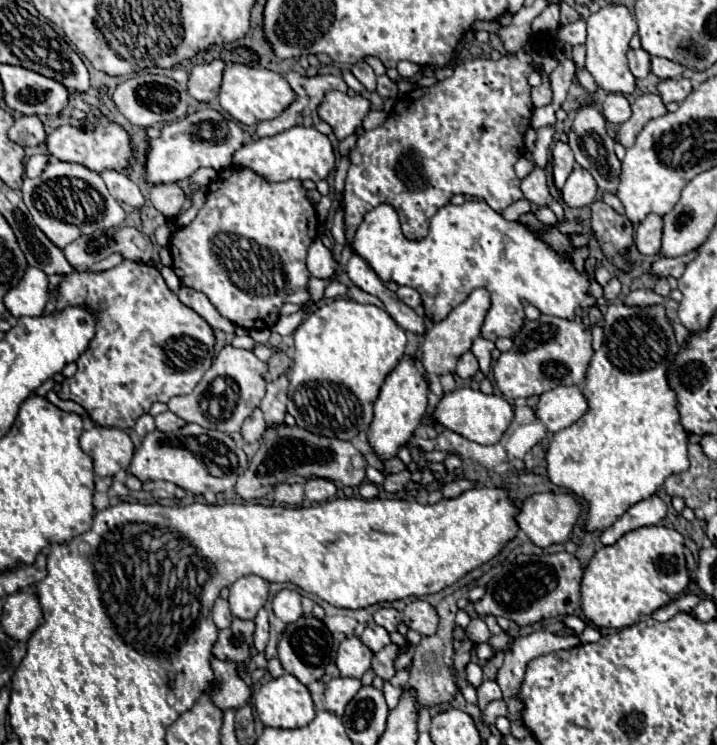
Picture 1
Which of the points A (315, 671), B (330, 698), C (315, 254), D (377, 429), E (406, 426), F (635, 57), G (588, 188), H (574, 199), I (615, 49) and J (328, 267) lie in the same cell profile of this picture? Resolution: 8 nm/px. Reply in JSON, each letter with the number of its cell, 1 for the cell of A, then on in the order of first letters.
{"A":1,"B":2,"C":3,"D":4,"E":4,"F":5,"G":6,"H":6,"I":7,"J":3}

